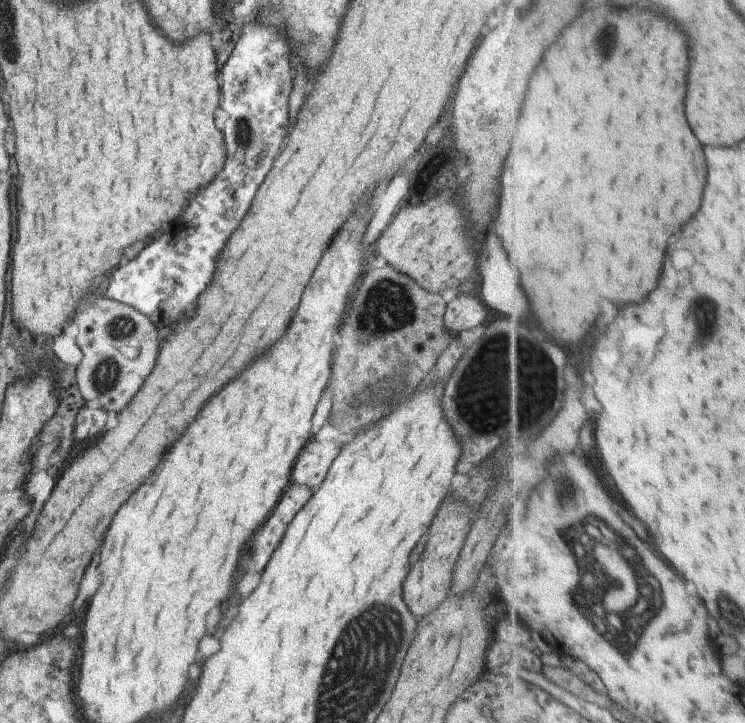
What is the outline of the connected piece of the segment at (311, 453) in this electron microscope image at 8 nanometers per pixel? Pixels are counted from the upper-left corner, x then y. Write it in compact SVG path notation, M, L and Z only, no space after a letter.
M311 440L295 460L291 480L295 485L307 487L315 492L323 482L331 462L335 460L339 442L333 440Z

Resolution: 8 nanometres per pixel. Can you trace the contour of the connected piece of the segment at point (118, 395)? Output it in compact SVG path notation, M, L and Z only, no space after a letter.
M87 296L72 320L79 328L76 341L82 352L80 365L73 376L78 390L85 405L101 407L115 414L128 403L153 368L161 334L137 309L105 296Z

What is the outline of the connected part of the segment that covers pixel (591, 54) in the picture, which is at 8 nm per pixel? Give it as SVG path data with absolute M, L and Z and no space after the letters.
M599 6L595 8L597 16L589 10L563 32L563 38L557 40L557 48L549 52L531 80L519 134L517 124L511 124L511 152L507 152L501 170L499 214L511 216L503 216L503 228L494 228L494 234L497 230L505 232L497 234L497 240L507 260L531 264L519 266L523 272L523 288L531 296L533 312L541 326L561 346L573 346L589 334L591 324L601 316L603 300L641 304L649 298L649 294L641 292L657 288L669 240L701 210L707 184L707 158L685 116L689 72L687 36L657 14L639 14L639 10L643 10L641 6L633 6L631 10L633 12L617 12L611 6Z

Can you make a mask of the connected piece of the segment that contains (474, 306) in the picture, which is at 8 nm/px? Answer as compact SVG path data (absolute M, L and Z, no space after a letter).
M458 293L446 304L443 322L452 339L465 334L465 330L475 328L485 318L485 314L487 310L483 302L473 296L462 296Z

